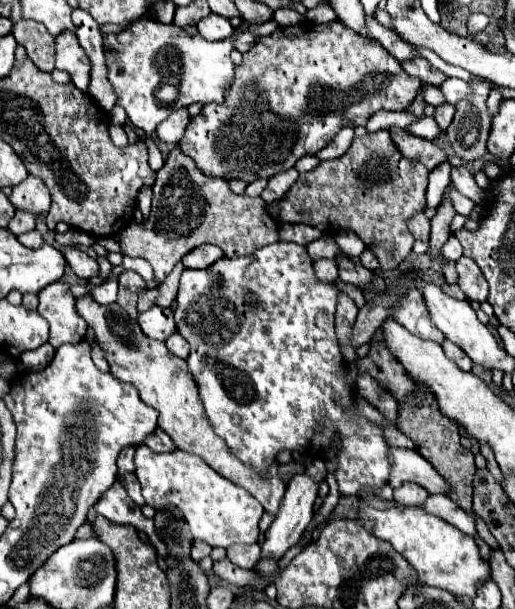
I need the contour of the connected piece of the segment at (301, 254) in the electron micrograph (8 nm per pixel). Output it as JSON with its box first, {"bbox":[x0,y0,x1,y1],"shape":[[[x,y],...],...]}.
{"bbox":[174,242,390,496],"shape":[[[276,242],[276,244],[268,244],[264,248],[260,248],[258,252],[254,252],[252,256],[240,256],[240,258],[220,258],[218,262],[214,262],[212,266],[204,268],[204,270],[184,270],[182,278],[180,278],[180,290],[178,290],[178,298],[176,298],[178,306],[174,310],[174,318],[176,318],[176,328],[178,332],[190,342],[190,356],[188,356],[188,368],[194,376],[194,380],[198,382],[200,388],[200,398],[206,410],[206,416],[214,428],[214,432],[226,440],[226,444],[230,446],[230,450],[246,464],[250,464],[252,468],[266,472],[268,464],[276,458],[276,454],[284,448],[288,450],[296,450],[296,448],[306,448],[306,450],[326,450],[332,444],[332,436],[334,432],[338,432],[342,436],[342,452],[338,458],[338,470],[336,470],[336,480],[340,484],[340,492],[346,496],[356,496],[358,490],[362,486],[376,486],[380,488],[382,484],[386,484],[388,480],[388,472],[390,472],[390,460],[388,460],[388,444],[384,440],[382,430],[368,422],[366,418],[356,418],[350,412],[350,402],[354,398],[354,390],[348,386],[348,382],[344,380],[344,358],[340,354],[340,346],[338,346],[338,338],[334,332],[334,312],[336,312],[336,286],[334,284],[326,284],[314,278],[312,272],[312,258],[308,256],[306,248],[300,244],[288,244],[288,242]]]}

